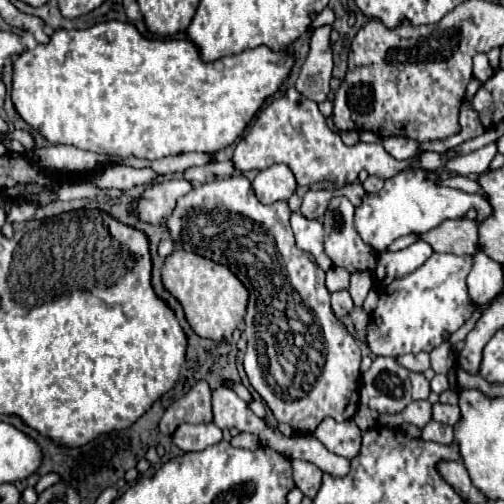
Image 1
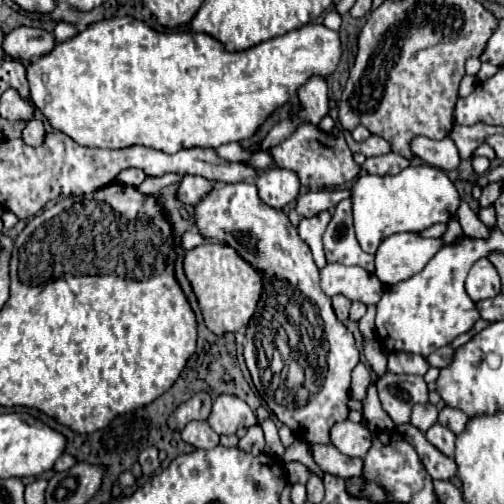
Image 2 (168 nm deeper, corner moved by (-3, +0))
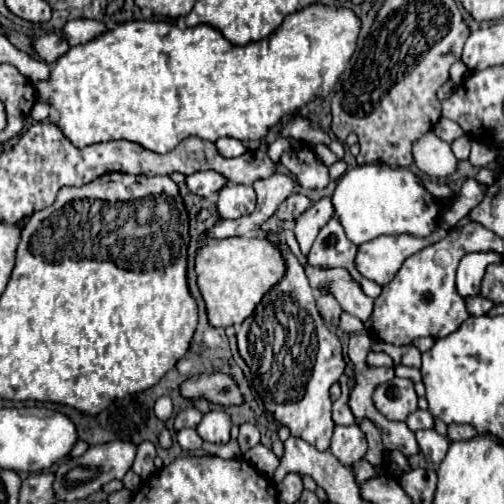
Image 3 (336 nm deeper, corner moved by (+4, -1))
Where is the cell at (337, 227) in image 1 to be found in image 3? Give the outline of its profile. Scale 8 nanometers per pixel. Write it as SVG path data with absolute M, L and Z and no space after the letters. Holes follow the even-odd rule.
M333 216L317 234L317 240L309 252L309 264L311 266L343 266L353 274L353 278L361 284L367 296L377 298L381 292L381 286L361 276L361 272L355 266L355 256L357 256L357 246L345 236L345 230L339 218Z

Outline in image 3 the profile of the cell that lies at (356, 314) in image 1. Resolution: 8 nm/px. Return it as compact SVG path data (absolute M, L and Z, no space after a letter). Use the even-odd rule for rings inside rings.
M371 350L369 354L367 354L367 360L365 360L365 364L369 366L369 368L379 368L379 366L393 366L393 360L383 352L383 350Z

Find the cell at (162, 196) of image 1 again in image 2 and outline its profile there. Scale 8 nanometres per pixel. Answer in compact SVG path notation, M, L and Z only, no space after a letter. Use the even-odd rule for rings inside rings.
M184 175L178 189L178 199L188 205L196 205L204 195L208 195L208 191L212 191L212 187L214 187L214 181L210 179L204 179L198 175Z

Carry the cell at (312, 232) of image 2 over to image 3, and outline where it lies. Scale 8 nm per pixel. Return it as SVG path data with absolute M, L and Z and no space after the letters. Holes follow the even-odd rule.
M321 198L317 200L309 210L305 210L299 218L297 218L297 224L295 224L295 236L297 236L297 242L301 246L301 252L307 256L309 250L311 250L311 244L317 236L317 232L327 224L327 220L333 216L333 204L329 198Z

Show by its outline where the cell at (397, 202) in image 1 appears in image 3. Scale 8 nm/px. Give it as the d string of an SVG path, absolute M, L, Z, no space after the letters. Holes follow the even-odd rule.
M387 164L357 166L345 172L345 176L337 182L331 202L347 238L357 246L383 234L429 236L439 222L437 198L409 168L389 168Z

